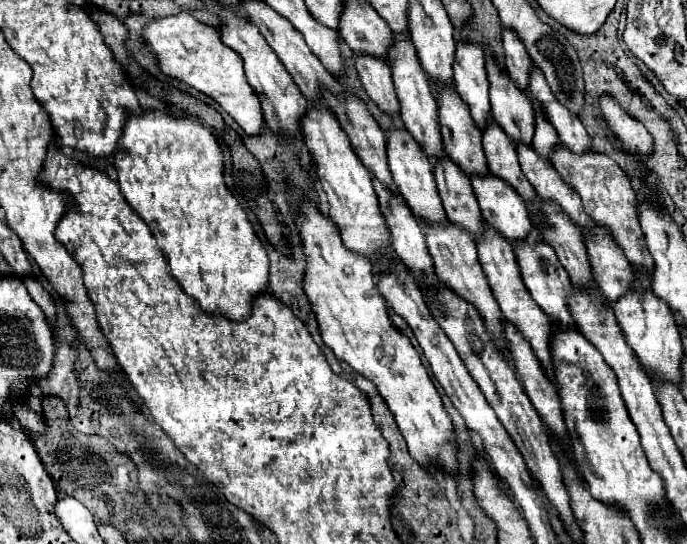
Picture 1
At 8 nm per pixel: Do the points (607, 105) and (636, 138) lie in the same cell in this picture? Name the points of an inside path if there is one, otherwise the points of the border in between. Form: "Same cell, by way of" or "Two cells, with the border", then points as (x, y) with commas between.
Same cell, by way of (619, 123)

